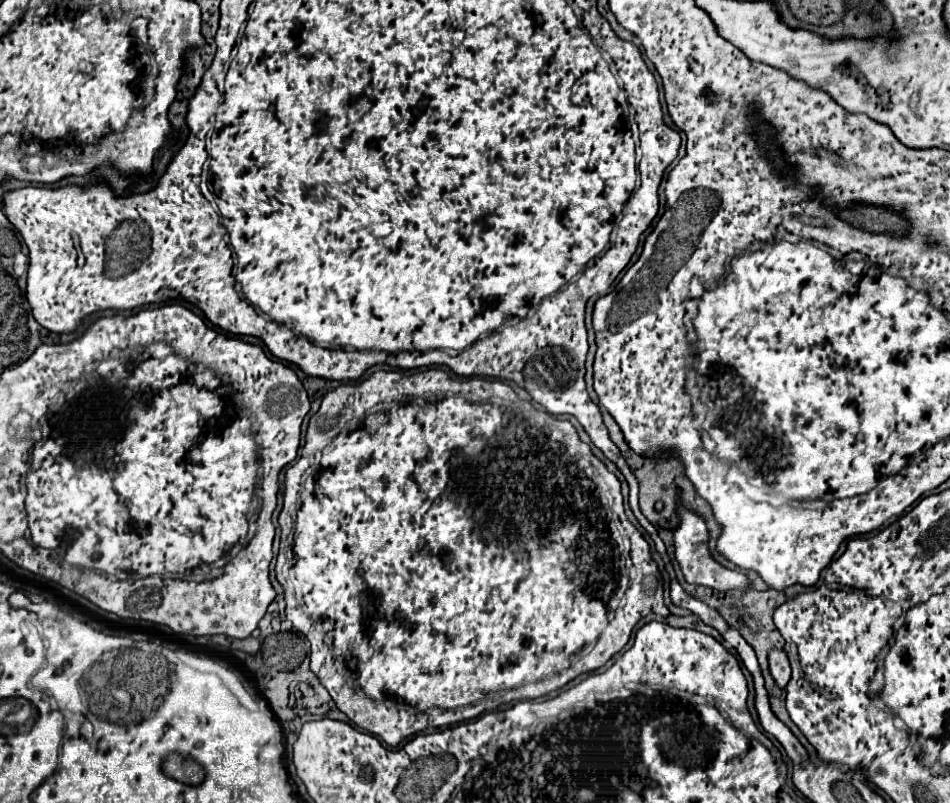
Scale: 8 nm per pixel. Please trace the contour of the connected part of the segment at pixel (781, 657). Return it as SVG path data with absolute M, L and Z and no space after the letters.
M770 650L768 654L768 668L770 668L770 674L774 678L774 682L780 686L780 688L786 688L788 680L790 680L790 660L786 656L784 650Z

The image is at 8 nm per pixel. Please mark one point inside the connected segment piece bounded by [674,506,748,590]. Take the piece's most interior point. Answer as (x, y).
(691, 538)

